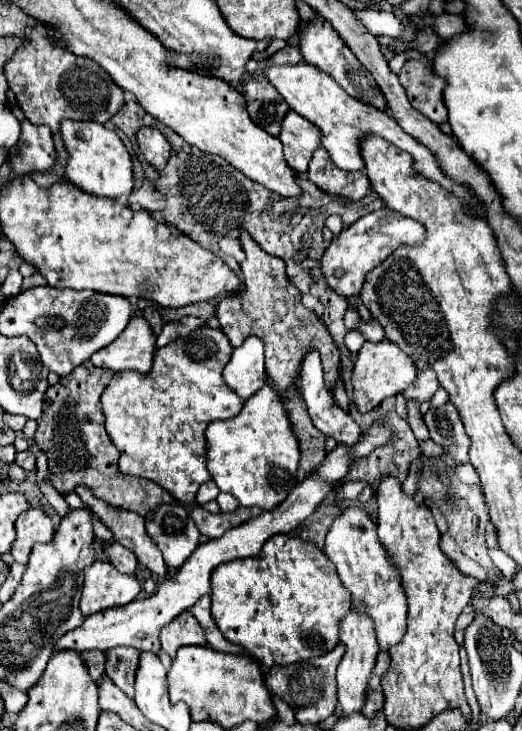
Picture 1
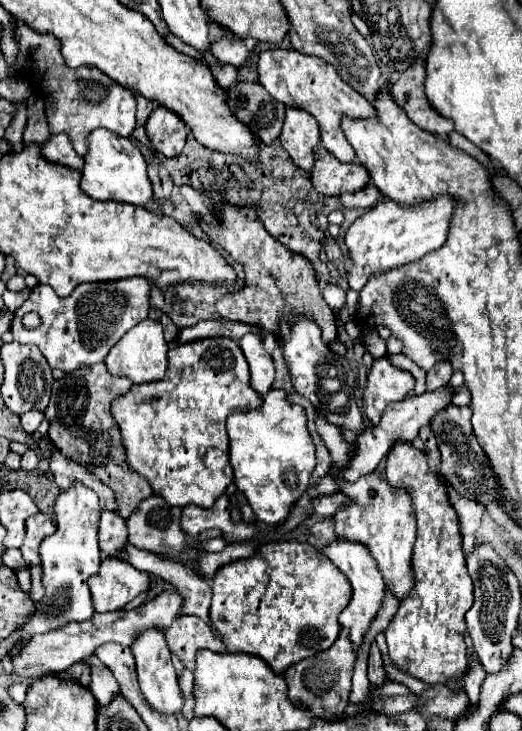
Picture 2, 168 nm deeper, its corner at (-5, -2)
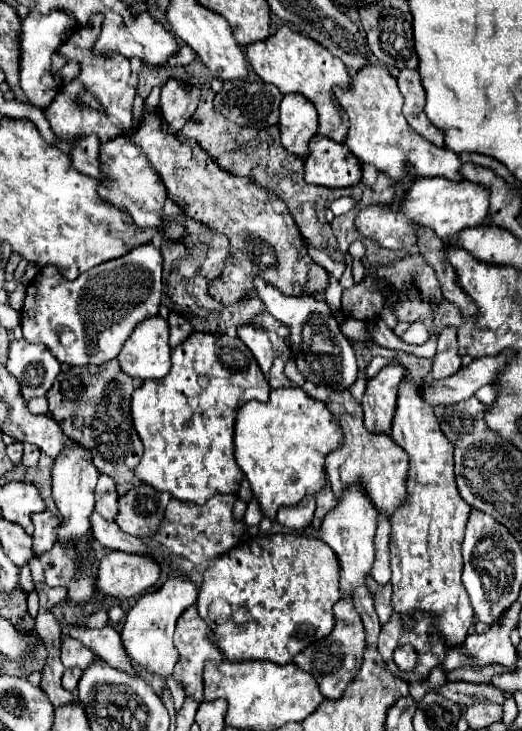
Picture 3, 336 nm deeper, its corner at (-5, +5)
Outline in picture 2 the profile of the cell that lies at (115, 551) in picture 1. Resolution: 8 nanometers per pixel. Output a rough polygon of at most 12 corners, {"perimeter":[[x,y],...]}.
{"perimeter":[[103,510],[99,546],[117,556],[127,544],[125,520]]}

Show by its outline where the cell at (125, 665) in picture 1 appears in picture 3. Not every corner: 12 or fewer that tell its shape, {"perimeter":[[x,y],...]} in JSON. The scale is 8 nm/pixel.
{"perimeter":[[113,627],[63,631],[117,671],[137,677],[121,635]]}

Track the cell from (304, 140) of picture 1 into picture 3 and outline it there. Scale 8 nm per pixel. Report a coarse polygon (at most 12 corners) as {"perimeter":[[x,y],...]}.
{"perimeter":[[303,95],[281,101],[281,143],[305,159],[317,111]]}

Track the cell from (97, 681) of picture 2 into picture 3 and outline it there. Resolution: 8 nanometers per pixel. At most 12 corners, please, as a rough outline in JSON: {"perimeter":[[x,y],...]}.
{"perimeter":[[71,637],[63,641],[63,665],[87,669],[97,655]]}

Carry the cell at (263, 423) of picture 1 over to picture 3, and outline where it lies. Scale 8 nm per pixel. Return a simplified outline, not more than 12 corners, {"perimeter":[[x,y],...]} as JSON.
{"perimeter":[[271,389],[235,417],[235,459],[275,521],[325,483],[329,409]]}

